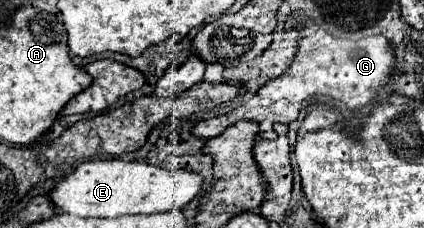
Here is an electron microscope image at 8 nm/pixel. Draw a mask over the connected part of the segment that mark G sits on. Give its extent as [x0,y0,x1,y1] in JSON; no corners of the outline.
[192,21,394,139]

